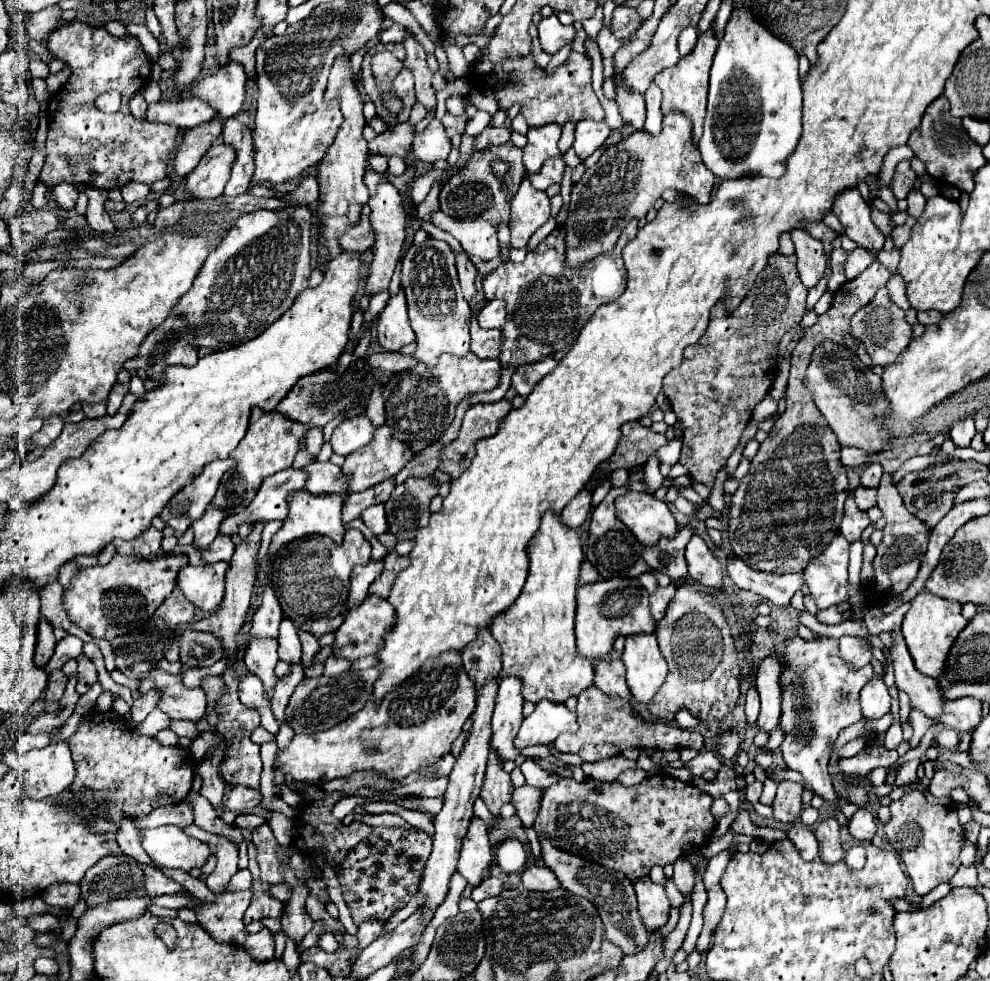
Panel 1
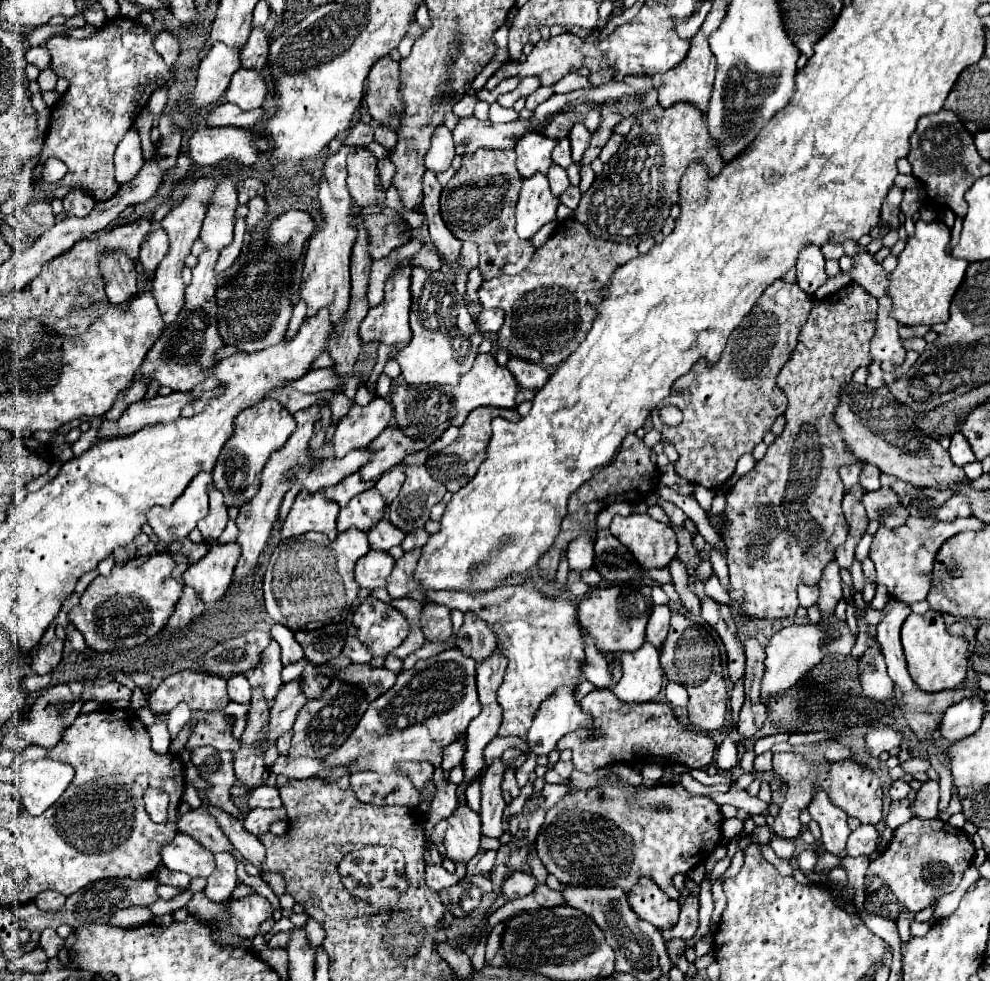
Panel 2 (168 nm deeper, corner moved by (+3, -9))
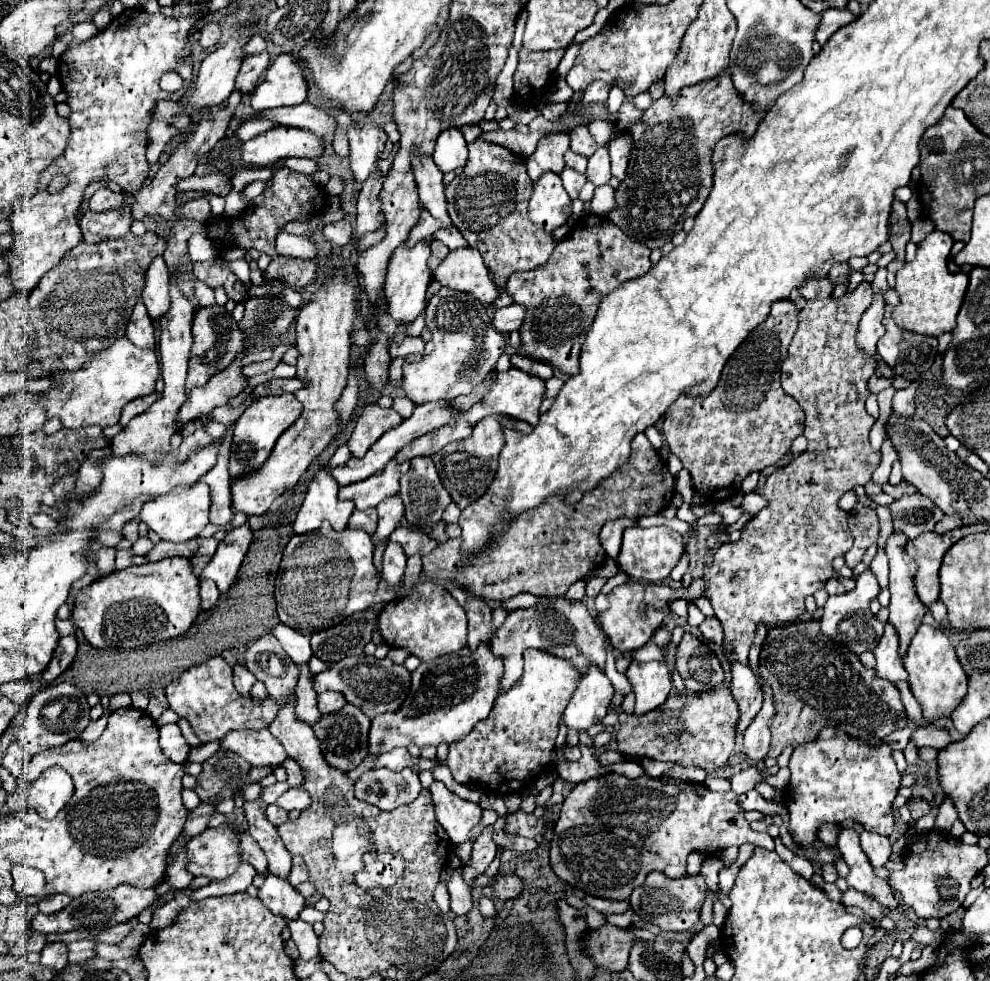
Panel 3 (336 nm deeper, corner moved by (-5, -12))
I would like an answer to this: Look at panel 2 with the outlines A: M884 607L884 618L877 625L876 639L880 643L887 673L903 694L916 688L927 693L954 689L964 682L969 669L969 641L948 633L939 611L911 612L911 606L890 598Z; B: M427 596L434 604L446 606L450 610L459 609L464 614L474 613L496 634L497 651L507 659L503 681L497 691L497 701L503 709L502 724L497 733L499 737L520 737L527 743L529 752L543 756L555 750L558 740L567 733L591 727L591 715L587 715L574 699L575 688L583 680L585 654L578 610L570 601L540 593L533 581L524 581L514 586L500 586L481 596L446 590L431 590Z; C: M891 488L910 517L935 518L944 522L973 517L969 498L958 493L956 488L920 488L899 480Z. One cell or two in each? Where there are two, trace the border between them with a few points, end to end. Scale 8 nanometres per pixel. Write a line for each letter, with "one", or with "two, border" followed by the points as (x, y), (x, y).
A: two, border (911, 612), (901, 625), (900, 644), (910, 677), (917, 687)
B: two, border (575, 687), (561, 686), (540, 704), (524, 740)
C: two, border (956, 491), (936, 511), (935, 518)

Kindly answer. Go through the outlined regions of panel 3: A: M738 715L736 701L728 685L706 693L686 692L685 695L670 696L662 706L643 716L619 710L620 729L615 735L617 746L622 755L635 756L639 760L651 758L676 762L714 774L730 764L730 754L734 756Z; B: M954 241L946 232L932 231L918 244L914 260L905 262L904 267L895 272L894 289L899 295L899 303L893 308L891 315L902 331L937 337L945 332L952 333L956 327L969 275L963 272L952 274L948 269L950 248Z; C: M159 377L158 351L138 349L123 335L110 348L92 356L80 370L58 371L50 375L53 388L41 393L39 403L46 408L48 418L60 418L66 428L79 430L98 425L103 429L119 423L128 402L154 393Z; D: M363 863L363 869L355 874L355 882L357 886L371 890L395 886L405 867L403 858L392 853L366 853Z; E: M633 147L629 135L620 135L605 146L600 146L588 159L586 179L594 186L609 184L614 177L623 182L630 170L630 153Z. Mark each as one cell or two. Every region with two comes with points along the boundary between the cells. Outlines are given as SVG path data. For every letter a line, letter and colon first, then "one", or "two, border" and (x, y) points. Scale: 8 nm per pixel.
A: one
B: one
C: one
D: one
E: two, border (607, 144), (610, 173), (613, 176)

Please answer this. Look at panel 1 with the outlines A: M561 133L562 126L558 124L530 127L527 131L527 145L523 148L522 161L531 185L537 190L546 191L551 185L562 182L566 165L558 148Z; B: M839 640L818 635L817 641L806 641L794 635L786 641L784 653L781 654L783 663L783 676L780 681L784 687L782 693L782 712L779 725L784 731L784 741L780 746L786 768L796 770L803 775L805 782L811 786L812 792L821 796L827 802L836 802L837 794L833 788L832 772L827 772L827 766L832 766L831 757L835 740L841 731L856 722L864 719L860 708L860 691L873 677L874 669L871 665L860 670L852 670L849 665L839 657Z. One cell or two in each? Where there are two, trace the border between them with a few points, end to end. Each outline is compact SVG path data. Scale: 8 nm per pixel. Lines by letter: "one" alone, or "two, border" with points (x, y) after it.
A: two, border (560, 155), (549, 157), (539, 170), (535, 173), (527, 174)
B: one

